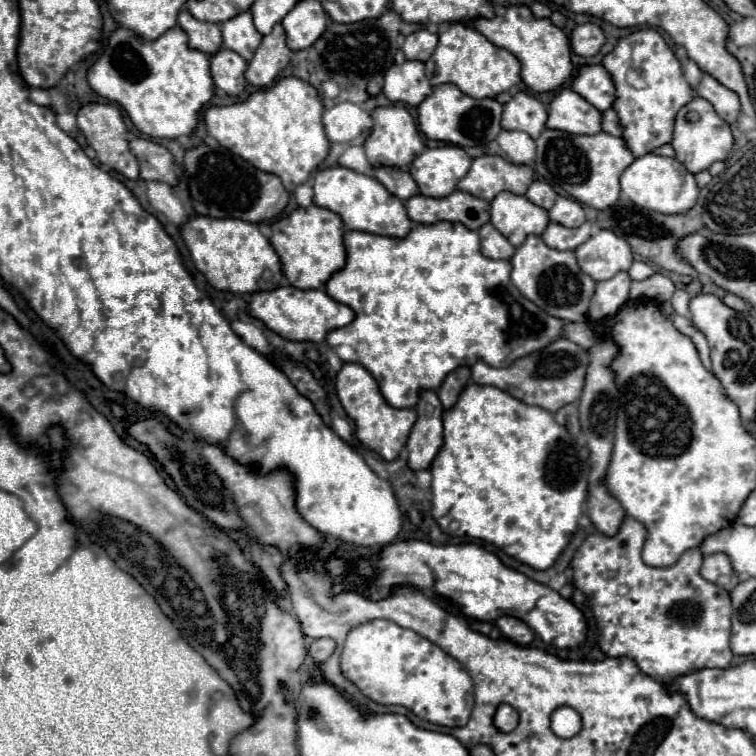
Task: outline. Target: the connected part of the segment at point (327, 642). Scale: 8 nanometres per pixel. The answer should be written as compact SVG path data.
M317 639L309 645L309 655L315 663L325 661L329 657L329 651L335 651L335 641L333 639Z

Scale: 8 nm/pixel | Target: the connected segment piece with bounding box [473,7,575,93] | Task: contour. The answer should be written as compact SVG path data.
M507 7L505 17L495 19L475 19L473 27L483 33L493 45L507 49L521 63L521 79L533 93L557 91L563 83L573 77L571 45L569 37L555 27L549 19L535 19L527 7Z

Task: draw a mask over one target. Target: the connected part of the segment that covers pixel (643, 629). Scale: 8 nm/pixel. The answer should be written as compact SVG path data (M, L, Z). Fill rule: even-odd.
M627 517L615 537L589 535L577 549L571 567L575 587L589 597L589 605L595 611L599 625L599 647L609 657L631 657L645 675L653 679L665 679L665 683L689 675L701 669L727 669L733 653L729 649L731 637L731 597L725 589L703 579L699 569L703 563L701 551L689 549L673 567L649 567L641 559L641 547L645 541L645 527Z

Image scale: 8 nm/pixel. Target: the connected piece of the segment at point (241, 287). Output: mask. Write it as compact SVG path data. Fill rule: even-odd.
M197 215L181 227L181 235L187 243L187 249L191 251L195 267L209 279L209 285L219 291L257 293L263 291L265 285L267 289L279 285L283 279L279 255L275 253L269 239L253 223L241 219L209 219ZM263 278L272 281L265 283Z

